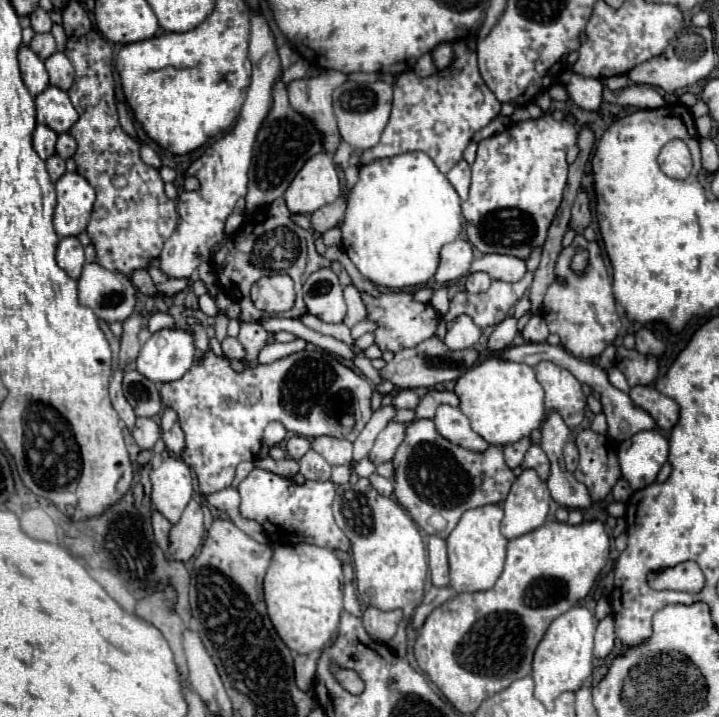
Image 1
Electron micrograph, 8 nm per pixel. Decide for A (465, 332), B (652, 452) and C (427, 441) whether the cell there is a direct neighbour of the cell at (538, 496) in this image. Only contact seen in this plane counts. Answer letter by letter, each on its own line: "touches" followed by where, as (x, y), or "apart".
A: apart
B: apart
C: touches (509, 489)

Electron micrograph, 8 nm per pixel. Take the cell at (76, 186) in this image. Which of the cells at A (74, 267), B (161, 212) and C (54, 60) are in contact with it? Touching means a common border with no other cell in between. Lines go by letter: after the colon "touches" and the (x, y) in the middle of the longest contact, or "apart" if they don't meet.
A: touches (67, 236)
B: touches (94, 195)
C: apart

